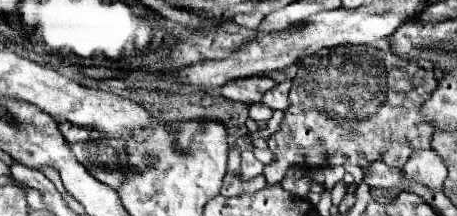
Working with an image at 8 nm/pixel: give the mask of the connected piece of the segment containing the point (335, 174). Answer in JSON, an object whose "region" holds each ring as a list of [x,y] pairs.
{"region":[[[343,166],[324,168],[325,185],[329,191],[333,189],[336,183],[343,179],[345,169]]]}

